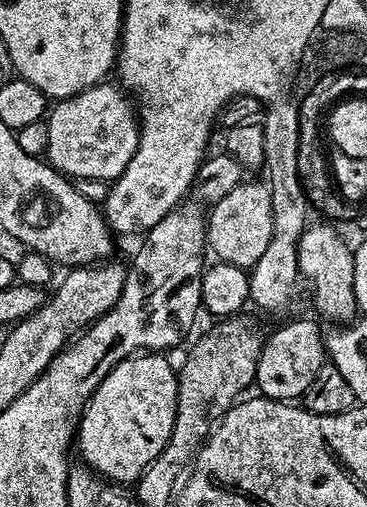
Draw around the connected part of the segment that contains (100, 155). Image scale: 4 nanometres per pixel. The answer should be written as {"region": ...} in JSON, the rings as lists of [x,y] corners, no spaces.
{"region":[[[102,81],[77,95],[58,99],[48,112],[47,162],[70,180],[115,181],[135,157],[141,136],[138,112],[130,96],[116,82],[109,82]]]}

